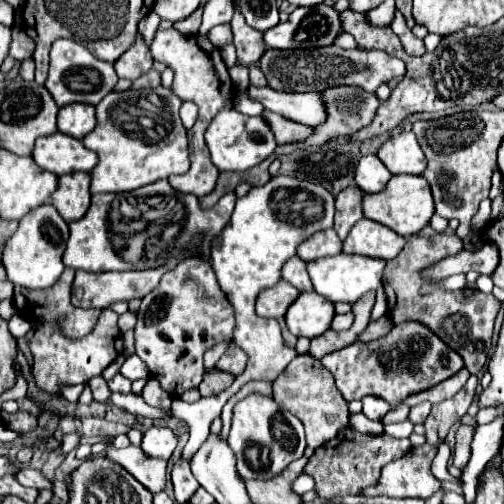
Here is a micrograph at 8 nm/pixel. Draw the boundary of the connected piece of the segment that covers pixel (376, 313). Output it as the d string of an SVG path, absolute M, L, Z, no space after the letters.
M382 288L378 290L378 296L376 296L376 302L372 306L372 314L370 314L370 320L376 320L376 318L382 318L386 314L386 296L382 292Z

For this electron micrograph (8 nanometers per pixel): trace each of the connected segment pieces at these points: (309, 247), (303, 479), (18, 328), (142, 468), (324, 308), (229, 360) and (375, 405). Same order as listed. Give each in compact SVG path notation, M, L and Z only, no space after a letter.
M332 228L310 236L310 240L302 242L298 248L298 256L304 262L312 262L324 256L336 256L340 252L342 252L342 240L338 238L338 234Z
M308 474L298 476L298 480L294 482L294 492L298 492L298 494L306 494L312 488L314 488L314 478L308 476Z
M14 314L14 316L10 318L8 326L10 326L10 332L12 332L16 338L20 338L20 336L26 336L26 334L28 334L28 330L32 328L30 320L26 320L26 318L18 316L18 314Z
M108 438L106 442L106 452L104 456L112 462L118 462L124 466L136 480L140 480L152 494L164 490L166 484L166 460L156 460L146 456L138 446L128 446L128 448L114 448L112 440Z
M302 292L286 312L288 330L294 336L316 338L330 330L334 320L334 304L316 292Z
M232 342L232 344L228 346L228 350L224 352L224 356L218 360L216 368L222 370L222 372L230 372L230 374L238 376L238 374L244 372L244 368L246 368L246 360L248 360L246 354Z
M364 396L362 398L362 404L364 404L364 414L370 418L370 420L380 420L386 412L390 412L390 406L380 400L378 396Z

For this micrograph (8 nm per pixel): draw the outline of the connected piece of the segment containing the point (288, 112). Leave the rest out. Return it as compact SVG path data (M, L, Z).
M250 86L250 98L264 104L266 110L276 112L288 120L306 124L306 126L320 126L326 122L326 102L320 92L274 92L272 88L254 88Z

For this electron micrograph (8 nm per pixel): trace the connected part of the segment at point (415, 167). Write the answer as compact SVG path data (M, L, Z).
M412 132L392 136L380 150L378 158L392 174L422 174L426 170L426 156Z

